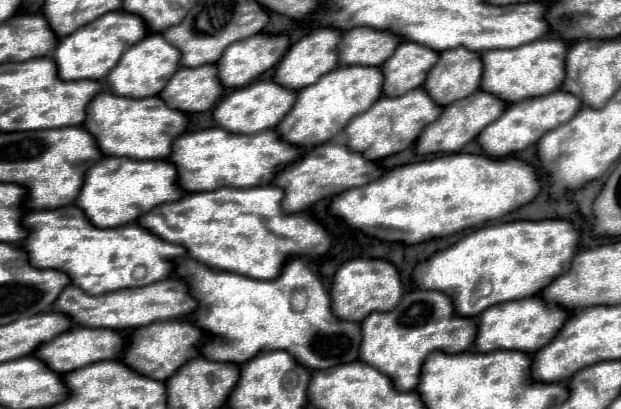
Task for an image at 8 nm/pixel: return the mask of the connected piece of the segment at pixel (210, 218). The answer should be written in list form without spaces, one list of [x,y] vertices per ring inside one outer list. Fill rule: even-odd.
[[[273,185],[251,189],[221,187],[197,195],[185,193],[173,203],[153,207],[137,223],[157,237],[185,247],[189,257],[211,269],[231,271],[251,279],[275,279],[289,257],[319,257],[331,247],[331,235],[311,213],[283,215],[281,189]]]

